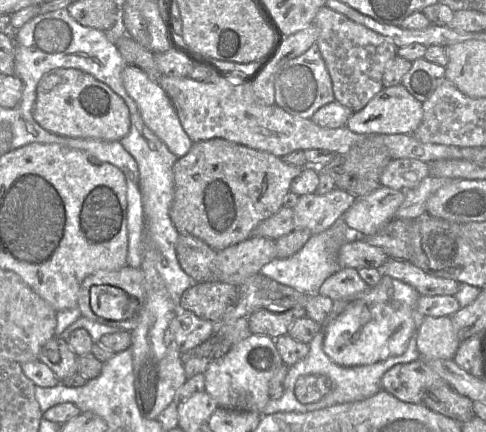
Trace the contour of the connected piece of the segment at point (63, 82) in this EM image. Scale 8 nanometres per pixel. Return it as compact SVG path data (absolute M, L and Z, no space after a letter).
M73 68L54 69L42 76L33 118L43 129L59 136L105 141L120 141L131 124L129 109L120 96L90 74Z

